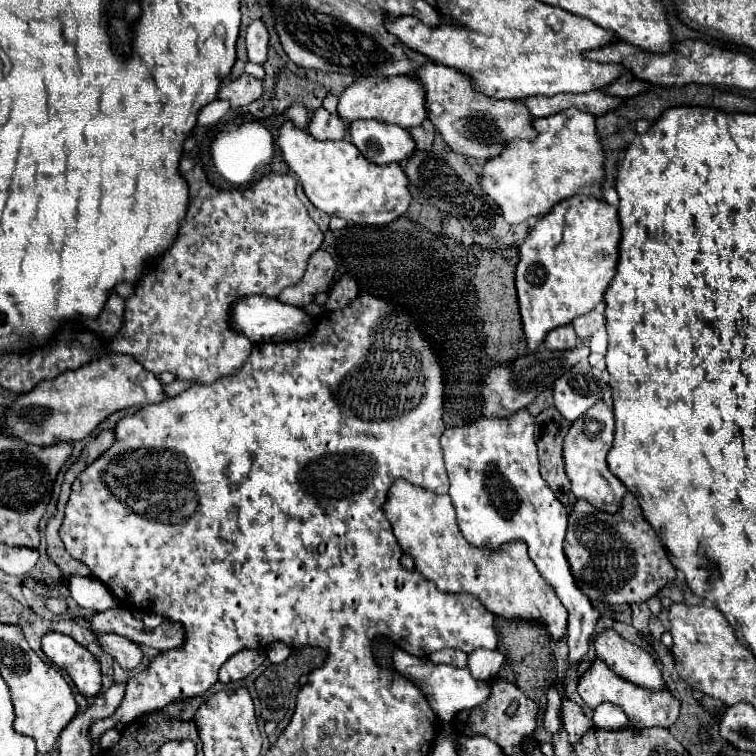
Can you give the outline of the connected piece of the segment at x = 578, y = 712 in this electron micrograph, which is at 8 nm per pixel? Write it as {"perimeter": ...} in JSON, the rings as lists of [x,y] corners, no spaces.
{"perimeter":[[[566,701],[566,705],[562,707],[562,721],[572,743],[578,743],[582,735],[592,727],[592,719],[588,719],[580,705],[576,705],[574,701]]]}

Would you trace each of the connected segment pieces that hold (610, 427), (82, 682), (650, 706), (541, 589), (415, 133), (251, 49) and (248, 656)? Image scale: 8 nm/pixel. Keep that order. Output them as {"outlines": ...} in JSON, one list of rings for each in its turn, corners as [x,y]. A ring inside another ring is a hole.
{"outlines":[[[[602,399],[596,401],[582,417],[578,417],[568,435],[564,437],[564,471],[572,483],[572,493],[578,499],[588,501],[596,509],[606,513],[616,513],[620,509],[622,497],[626,495],[626,487],[618,477],[614,477],[606,465],[606,455],[612,447],[614,439],[614,413]]],[[[50,631],[42,637],[44,655],[64,669],[84,697],[96,697],[102,687],[100,665],[94,655],[76,643],[70,635]]],[[[596,659],[592,663],[592,667],[580,677],[580,683],[578,683],[578,693],[580,697],[584,699],[584,703],[592,709],[596,709],[600,703],[604,701],[610,701],[610,703],[616,703],[620,705],[626,715],[632,719],[632,723],[638,727],[638,729],[646,729],[646,727],[670,727],[676,723],[678,715],[680,715],[680,703],[678,699],[668,691],[668,689],[660,689],[660,691],[652,691],[652,689],[646,689],[646,687],[640,687],[640,685],[632,685],[630,681],[618,677],[604,661]]],[[[396,479],[392,483],[384,503],[384,513],[392,525],[398,545],[414,559],[414,569],[418,569],[424,579],[434,581],[440,591],[474,593],[486,609],[500,617],[542,621],[554,639],[560,639],[566,633],[566,607],[560,603],[554,587],[536,571],[524,541],[506,543],[498,553],[470,545],[458,529],[450,497],[432,493],[404,479]]],[[[426,119],[422,125],[410,129],[410,135],[412,135],[414,141],[416,141],[416,149],[428,151],[428,149],[432,147],[432,141],[434,141],[434,125]]],[[[260,19],[252,21],[250,27],[246,29],[246,53],[248,53],[248,59],[252,63],[262,65],[266,61],[268,31],[266,31],[266,25]]],[[[240,651],[220,667],[220,681],[222,683],[240,681],[240,679],[248,677],[264,659],[266,657],[262,651]]]]}

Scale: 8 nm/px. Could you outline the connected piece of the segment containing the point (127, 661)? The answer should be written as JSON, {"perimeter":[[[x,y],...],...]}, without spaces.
{"perimeter":[[[106,635],[106,637],[96,637],[96,639],[100,641],[102,649],[108,651],[122,669],[132,671],[136,669],[136,665],[140,665],[142,649],[134,645],[132,641],[126,641],[124,637],[118,637],[118,635]]]}

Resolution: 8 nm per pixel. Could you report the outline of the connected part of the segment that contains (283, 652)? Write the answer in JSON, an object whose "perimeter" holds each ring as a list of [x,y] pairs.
{"perimeter":[[[278,641],[278,643],[272,643],[272,645],[270,645],[270,649],[266,651],[266,655],[268,655],[268,659],[270,659],[272,663],[280,663],[280,661],[284,661],[284,659],[290,655],[290,647],[288,647],[286,643]]]}

